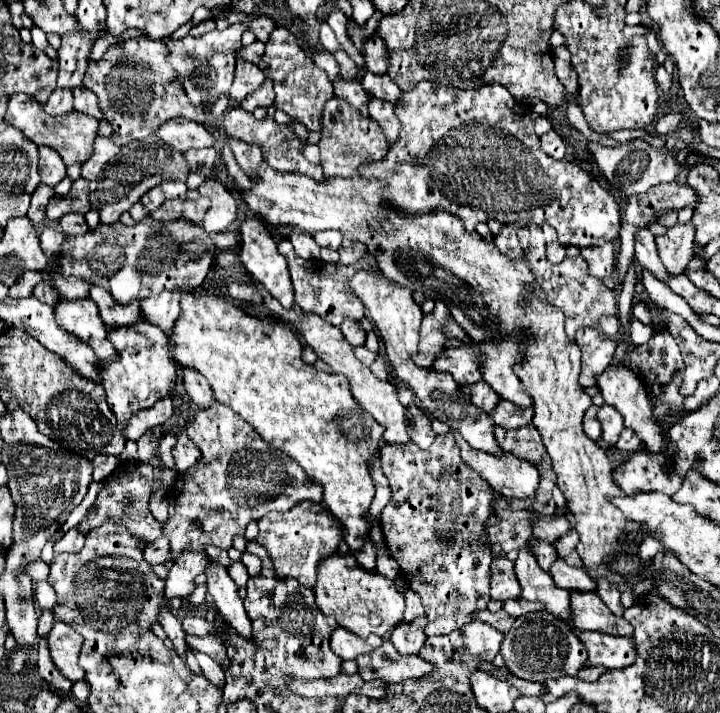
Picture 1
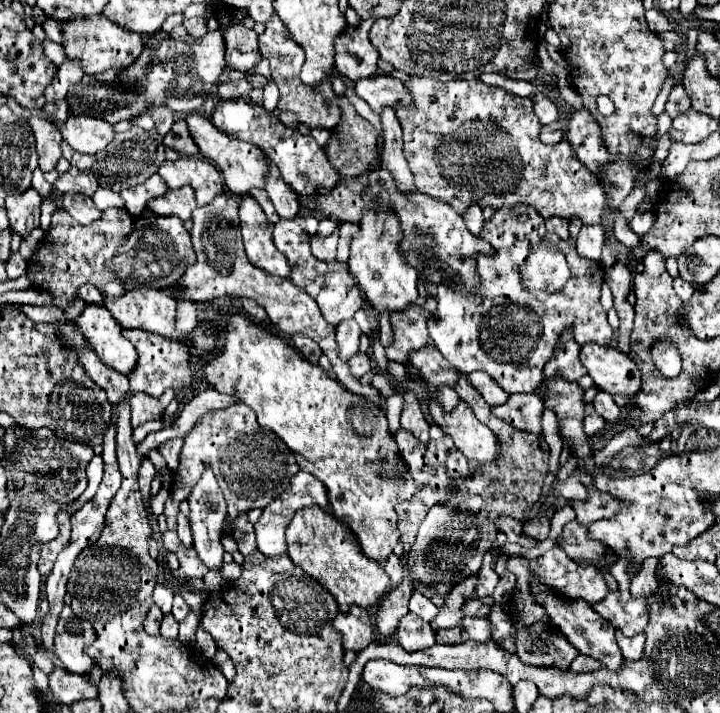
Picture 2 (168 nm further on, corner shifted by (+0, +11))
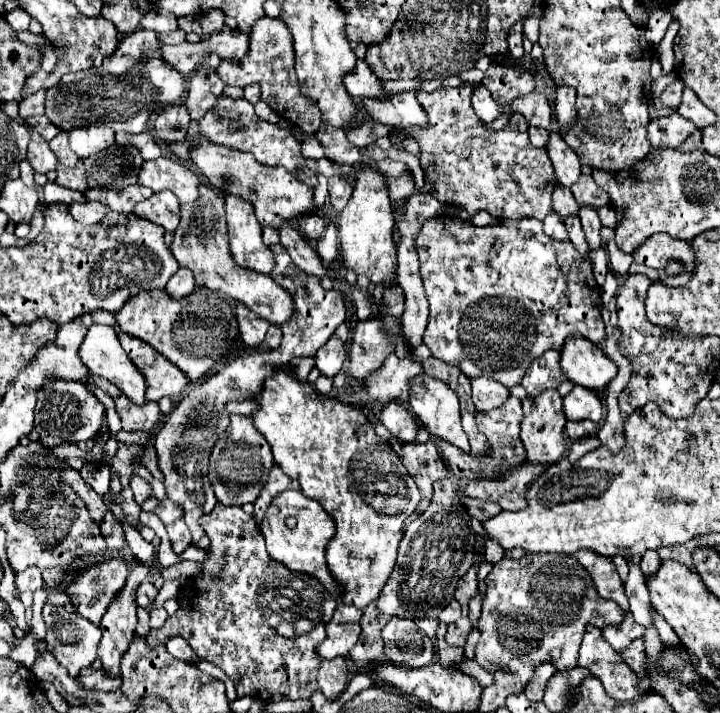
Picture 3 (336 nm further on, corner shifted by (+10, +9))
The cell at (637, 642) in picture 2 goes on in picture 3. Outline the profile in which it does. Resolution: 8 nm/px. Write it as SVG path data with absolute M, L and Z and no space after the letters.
M636 639L628 649L620 651L620 655L622 655L622 659L624 659L640 677L646 675L646 655L644 655L642 639Z

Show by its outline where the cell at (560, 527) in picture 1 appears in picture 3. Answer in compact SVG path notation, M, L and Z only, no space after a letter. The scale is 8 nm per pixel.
M580 549L578 555L574 555L574 559L580 561L584 565L584 569L592 575L600 597L616 601L626 613L630 611L628 599L624 595L624 583L620 581L616 567L612 565L612 561L608 557L596 555L594 551L588 551L588 549Z

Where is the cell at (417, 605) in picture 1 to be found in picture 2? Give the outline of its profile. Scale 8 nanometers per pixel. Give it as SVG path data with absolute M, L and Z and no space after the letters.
M414 591L410 597L410 611L416 613L418 617L422 617L424 621L432 621L438 613L436 605L432 601L428 601L420 591Z

